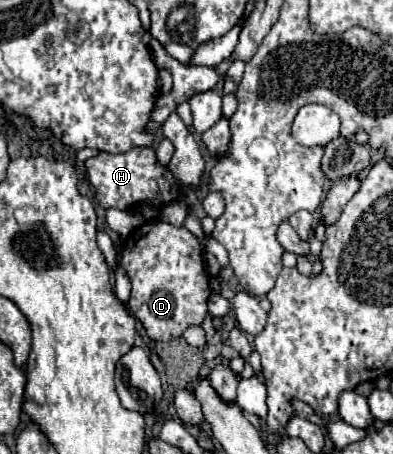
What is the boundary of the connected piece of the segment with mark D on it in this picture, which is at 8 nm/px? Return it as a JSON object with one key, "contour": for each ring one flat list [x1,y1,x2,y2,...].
{"contour":[[149,220,141,228,137,228,125,244,121,254,123,270,131,280,131,298,127,302,127,310,143,324,147,336,155,342,169,342,171,338,179,338,185,328,201,326,203,318,207,316,207,300,211,294,211,278,205,270,203,262,203,246,201,242,183,226,173,226,163,220]]}

